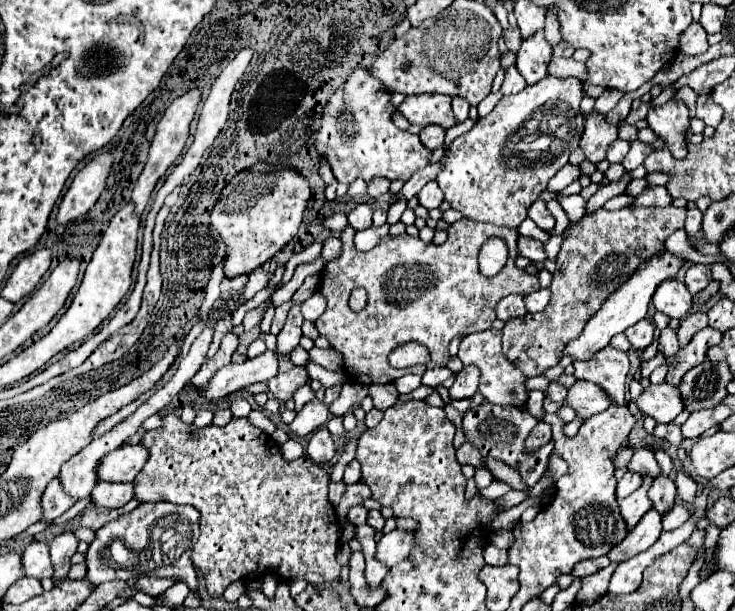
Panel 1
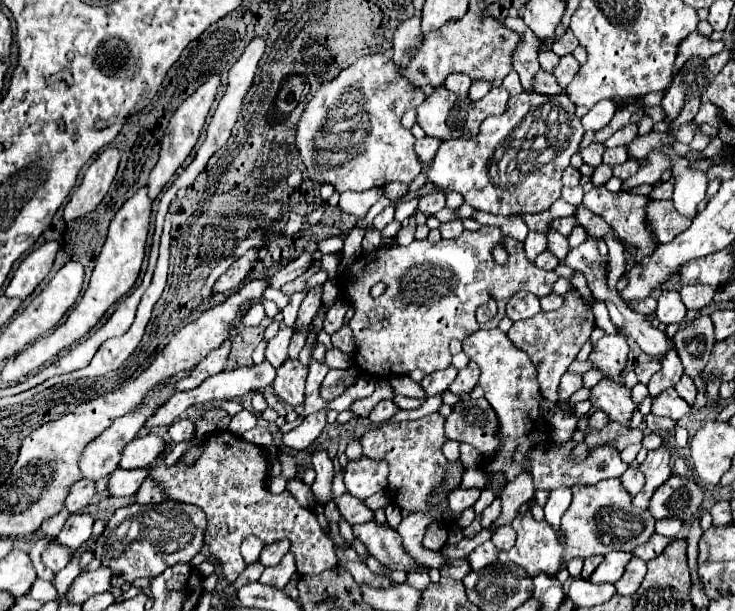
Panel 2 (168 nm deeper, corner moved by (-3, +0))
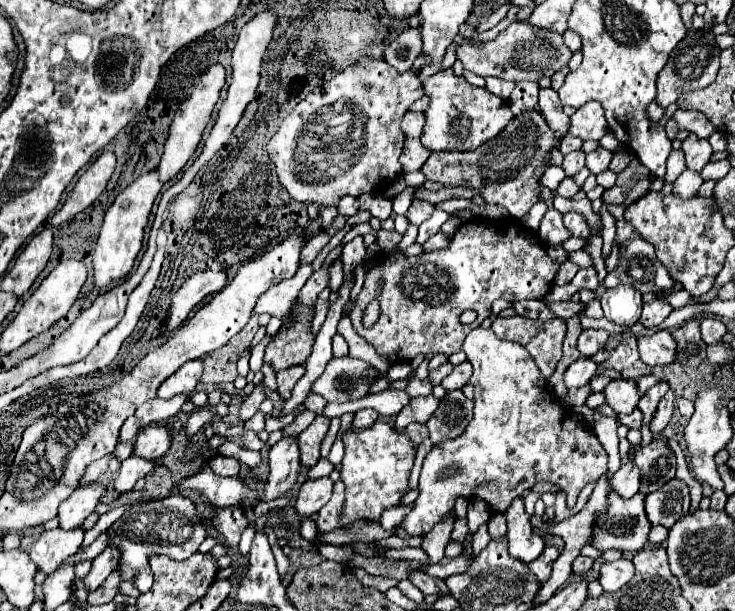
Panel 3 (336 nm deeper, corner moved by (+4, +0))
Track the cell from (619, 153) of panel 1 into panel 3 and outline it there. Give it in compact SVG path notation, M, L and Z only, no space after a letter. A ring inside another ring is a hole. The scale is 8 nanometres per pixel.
M597 148L597 150L593 150L593 152L587 154L585 166L587 166L593 174L599 174L599 172L607 170L607 166L609 166L609 162L611 162L611 156L613 156L613 154L611 154L609 150Z

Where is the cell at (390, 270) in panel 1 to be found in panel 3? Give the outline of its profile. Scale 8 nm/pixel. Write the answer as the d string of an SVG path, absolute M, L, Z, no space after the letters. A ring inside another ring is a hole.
M507 218L507 226L501 220L499 226L495 222L463 222L445 250L411 258L401 254L379 256L377 264L367 272L363 290L349 318L355 332L393 364L413 360L417 354L433 356L443 352L449 356L459 352L465 336L491 316L491 304L497 298L513 302L513 284L515 302L539 300L551 290L555 274L557 262L549 258L547 244L537 234L529 234L525 226L521 234L515 218ZM511 276L515 276L515 280ZM379 282L383 282L383 286L379 286ZM371 300L379 300L381 316L377 324L367 330L361 324L361 316ZM467 308L477 312L473 324L459 322L461 312Z

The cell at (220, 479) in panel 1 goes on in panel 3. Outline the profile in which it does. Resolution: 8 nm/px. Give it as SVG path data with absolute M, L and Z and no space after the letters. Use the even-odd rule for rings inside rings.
M231 506L231 508L221 508L215 512L211 524L215 526L215 530L227 540L227 546L233 548L239 544L239 538L241 538L241 532L245 530L247 526L247 516L245 512L237 506Z

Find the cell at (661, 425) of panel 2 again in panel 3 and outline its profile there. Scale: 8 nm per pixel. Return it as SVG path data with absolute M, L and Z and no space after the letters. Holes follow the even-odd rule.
M635 410L635 412L631 412L631 414L623 414L623 416L617 416L617 420L623 424L623 426L627 426L627 428L641 428L641 412L639 410Z

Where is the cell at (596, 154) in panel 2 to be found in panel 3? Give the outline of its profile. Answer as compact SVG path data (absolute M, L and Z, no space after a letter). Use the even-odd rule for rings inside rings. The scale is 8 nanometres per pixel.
M581 150L567 154L567 156L563 158L563 164L561 164L565 176L569 176L569 178L573 178L583 166L585 166L585 152L581 152Z

